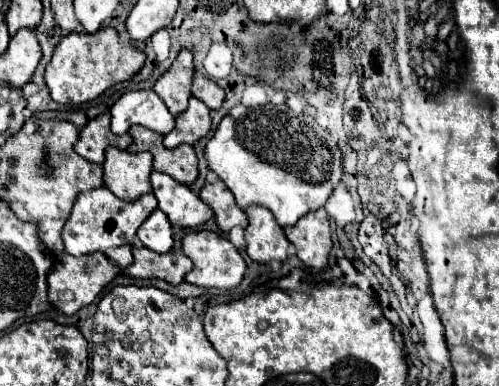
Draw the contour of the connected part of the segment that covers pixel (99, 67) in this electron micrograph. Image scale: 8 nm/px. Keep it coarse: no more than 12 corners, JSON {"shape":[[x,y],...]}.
{"shape":[[114,28],[68,34],[44,80],[82,104],[132,78],[146,56]]}

